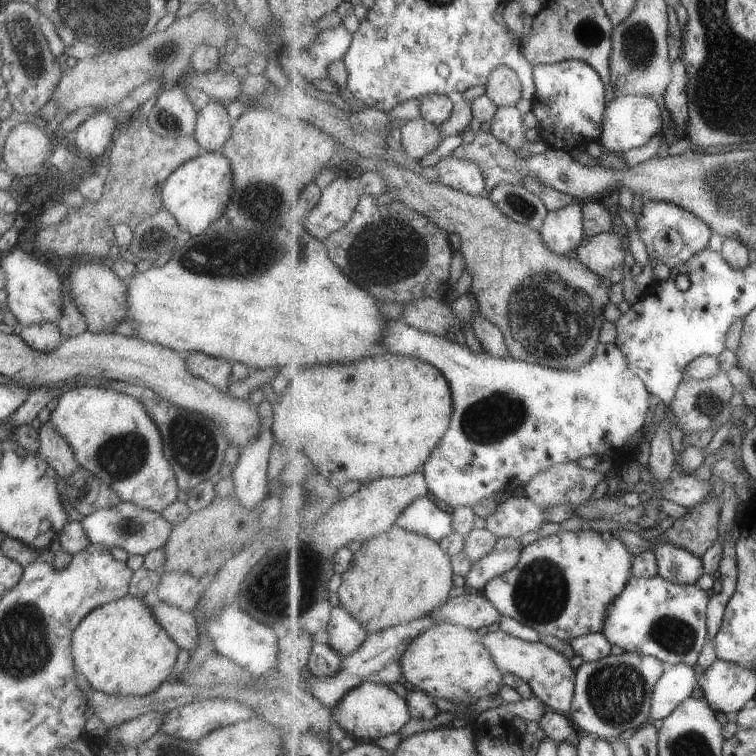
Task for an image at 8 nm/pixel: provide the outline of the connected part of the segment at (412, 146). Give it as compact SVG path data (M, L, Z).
M425 117L410 120L401 130L403 148L410 160L423 160L434 152L446 138L442 134L442 125L429 122Z

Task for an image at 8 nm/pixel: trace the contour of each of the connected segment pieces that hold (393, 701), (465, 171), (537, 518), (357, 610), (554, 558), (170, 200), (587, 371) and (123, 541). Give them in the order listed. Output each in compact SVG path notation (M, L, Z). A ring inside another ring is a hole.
M365 683L354 688L342 704L334 711L334 719L356 740L356 742L376 742L400 730L412 720L409 701L402 697L392 685Z
M458 156L440 157L434 163L443 184L454 186L463 192L480 195L488 190L486 174L476 160L466 160Z
M527 496L510 498L496 514L488 518L486 528L500 536L500 539L520 539L526 534L538 532L547 523L545 511Z
M395 525L387 532L374 536L374 540L362 542L352 567L343 575L343 585L339 590L341 606L364 622L368 626L369 633L385 631L386 628L433 615L437 609L450 601L450 592L454 588L456 576L453 560L454 557L446 552L441 542Z
M593 529L577 532L561 531L556 535L538 539L524 548L518 565L490 582L485 589L485 596L504 617L512 617L531 627L542 638L552 635L564 643L571 644L582 636L603 633L610 608L626 591L634 577L635 558L636 556L628 550L628 546L620 538L614 538L613 534L606 535Z
M202 152L168 176L162 188L163 208L174 216L182 231L197 236L208 232L210 224L224 216L226 204L233 196L232 188L232 168L226 156L220 152Z
M402 318L399 320L392 320L386 328L385 340L382 342L384 350L393 352L395 354L406 354L406 356L418 356L430 364L434 364L437 368L442 368L442 372L446 372L446 376L450 380L450 384L453 385L454 399L455 399L455 412L450 426L449 432L446 432L445 439L441 441L437 451L430 458L430 461L425 465L424 471L427 475L431 492L439 499L446 501L446 503L452 505L454 508L458 507L474 507L478 504L482 504L484 500L488 498L497 498L497 494L506 490L506 488L513 488L517 486L528 486L532 483L532 480L542 474L542 472L548 472L552 468L557 467L558 464L566 464L570 462L576 462L580 458L593 457L593 456L606 456L609 454L617 459L623 459L627 455L631 454L630 440L640 432L646 425L646 418L650 413L650 390L647 388L646 382L638 376L630 364L628 364L628 358L626 354L620 349L620 346L616 343L606 344L601 342L597 346L596 356L592 362L584 364L584 366L578 366L578 368L554 368L548 365L542 365L539 363L527 362L524 360L517 360L514 358L502 358L502 356L494 356L492 352L483 349L476 350L476 348L469 348L467 344L462 346L456 342L451 341L447 336L440 336L440 334L434 334L434 332L424 332L416 326L410 327Z
M120 501L110 509L96 510L96 512L84 516L80 520L80 524L82 524L82 530L86 532L90 543L100 544L110 549L122 548L129 555L142 555L143 557L152 550L166 546L173 528L162 517L162 514L144 509L129 501Z

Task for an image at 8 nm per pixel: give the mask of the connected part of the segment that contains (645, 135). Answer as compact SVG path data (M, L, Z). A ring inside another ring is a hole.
M612 87L606 106L605 132L600 142L604 151L623 155L629 150L644 148L652 142L654 136L658 136L662 130L666 131L667 126L664 124L669 123L668 113L662 110L655 99L640 94L617 95L615 87Z

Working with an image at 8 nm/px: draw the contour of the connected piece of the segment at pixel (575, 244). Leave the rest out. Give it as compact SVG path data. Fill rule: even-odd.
M579 202L552 211L541 229L546 244L558 254L577 255L585 234L585 206Z

